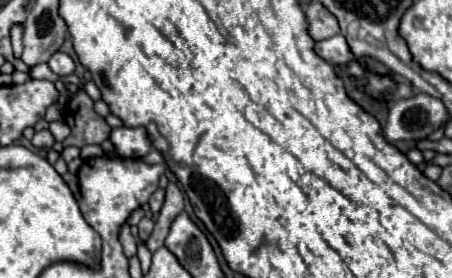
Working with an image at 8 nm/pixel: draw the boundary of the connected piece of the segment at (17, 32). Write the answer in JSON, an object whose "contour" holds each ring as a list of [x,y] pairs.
{"contour":[[[14,26],[10,38],[12,38],[14,56],[20,59],[22,55],[22,26]]]}

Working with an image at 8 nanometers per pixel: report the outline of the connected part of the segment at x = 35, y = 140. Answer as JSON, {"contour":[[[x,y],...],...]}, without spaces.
{"contour":[[[40,130],[40,132],[36,132],[36,134],[32,136],[30,142],[32,142],[36,148],[52,148],[54,138],[52,138],[50,130]]]}

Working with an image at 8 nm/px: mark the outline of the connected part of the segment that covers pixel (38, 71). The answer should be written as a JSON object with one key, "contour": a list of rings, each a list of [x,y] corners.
{"contour":[[[36,64],[32,70],[30,70],[30,76],[32,78],[44,78],[44,80],[50,80],[50,82],[56,82],[58,76],[46,66],[46,64]]]}

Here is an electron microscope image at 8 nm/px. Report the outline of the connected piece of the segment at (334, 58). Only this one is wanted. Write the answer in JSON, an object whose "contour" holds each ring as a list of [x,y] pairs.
{"contour":[[[336,34],[332,38],[314,42],[314,52],[324,58],[326,62],[332,62],[334,66],[346,64],[350,60],[354,60],[354,54],[348,50],[348,42],[344,42],[342,34]]]}

